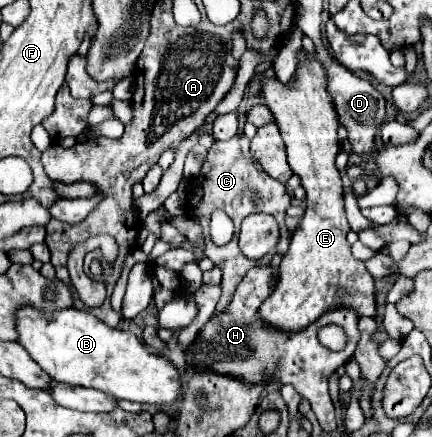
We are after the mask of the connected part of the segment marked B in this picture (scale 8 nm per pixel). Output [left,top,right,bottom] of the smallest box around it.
[16,307,182,409]

